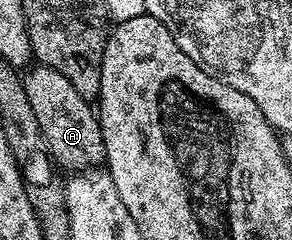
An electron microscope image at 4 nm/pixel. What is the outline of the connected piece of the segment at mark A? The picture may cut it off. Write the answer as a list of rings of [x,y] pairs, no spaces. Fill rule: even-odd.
[[[32,64],[30,68],[22,74],[22,83],[25,89],[25,97],[33,109],[33,114],[37,117],[37,124],[47,140],[48,151],[51,154],[56,166],[71,169],[67,171],[82,171],[92,167],[99,167],[104,164],[107,152],[103,142],[103,132],[99,126],[99,119],[92,102],[85,100],[81,95],[77,95],[73,83],[61,75],[61,71],[53,71],[53,67],[48,65]]]

